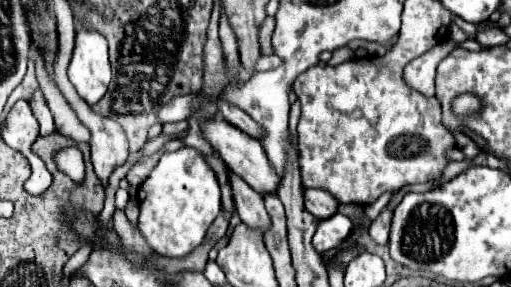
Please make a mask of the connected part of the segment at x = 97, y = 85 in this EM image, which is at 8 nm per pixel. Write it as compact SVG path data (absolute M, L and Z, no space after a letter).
M77 22L75 50L69 64L69 80L77 94L89 104L97 104L111 82L107 40L91 26Z

